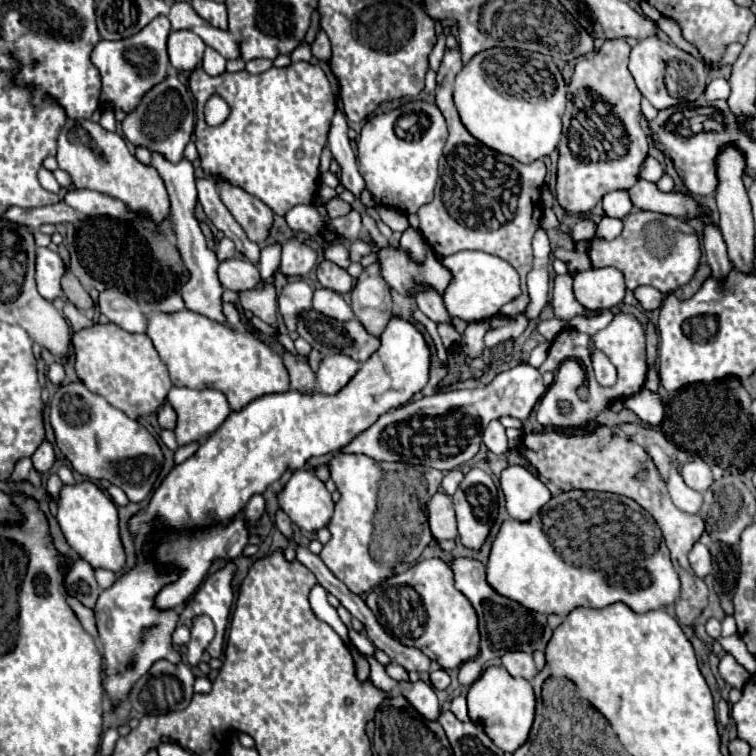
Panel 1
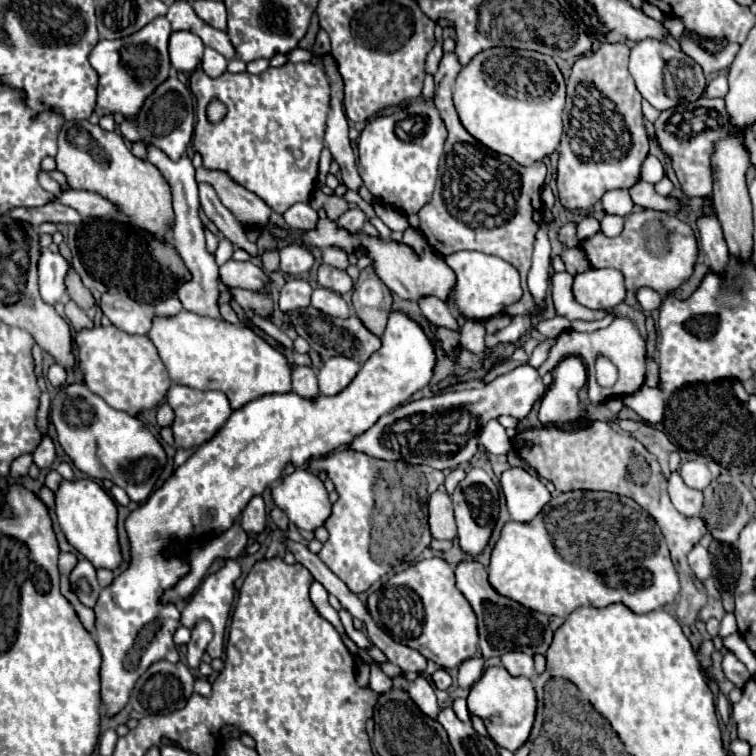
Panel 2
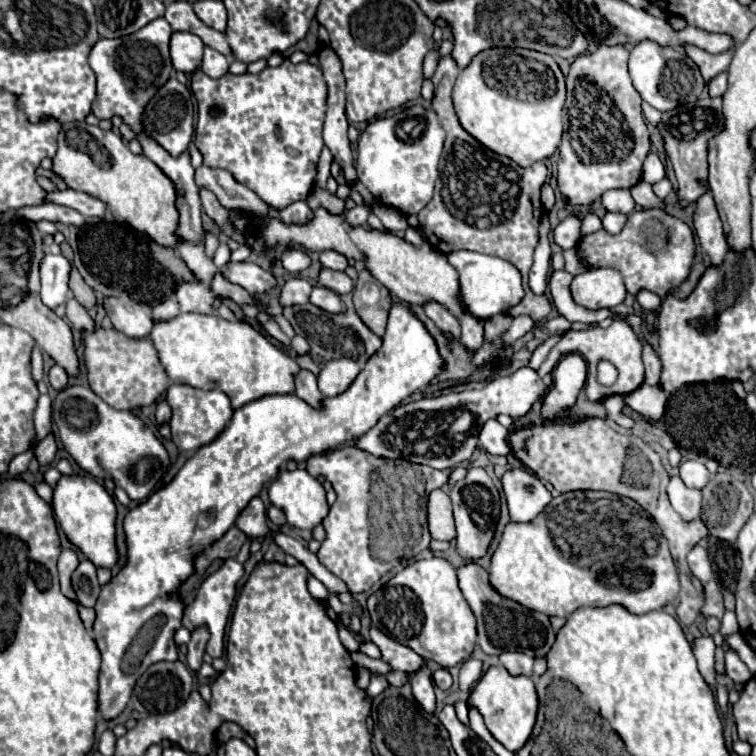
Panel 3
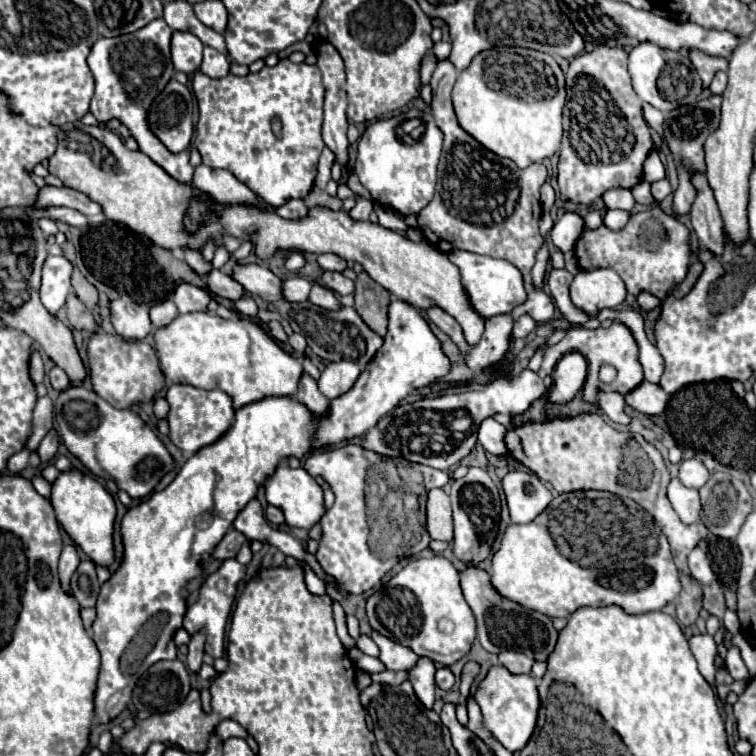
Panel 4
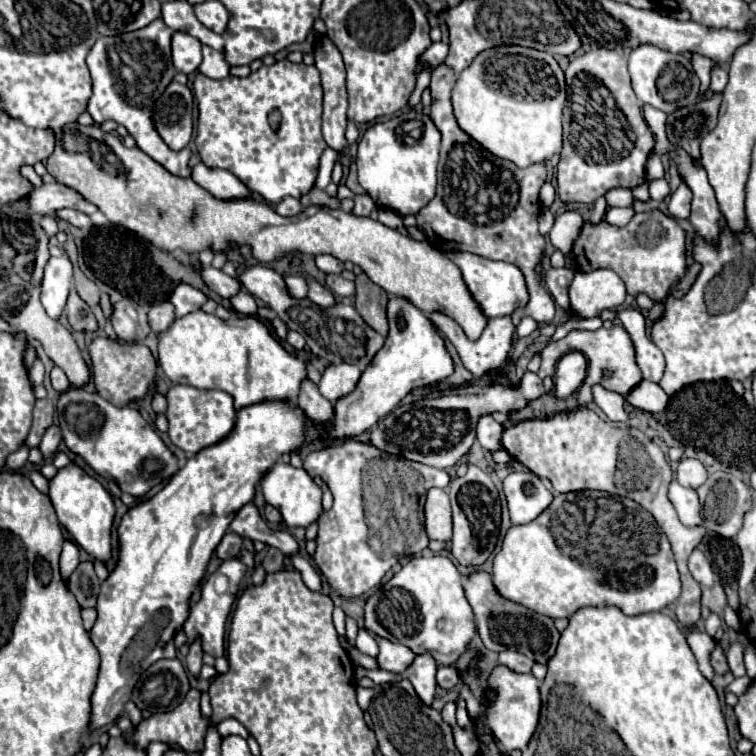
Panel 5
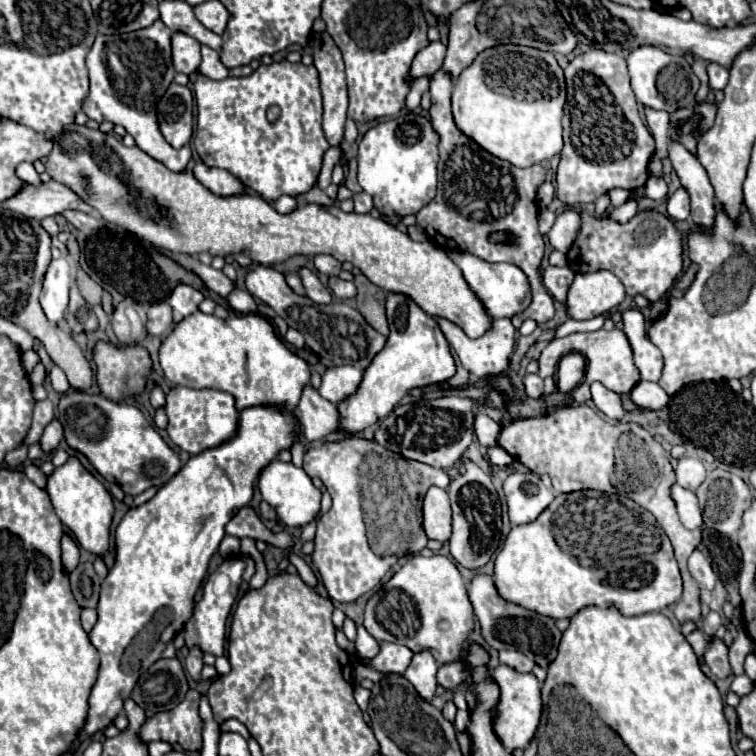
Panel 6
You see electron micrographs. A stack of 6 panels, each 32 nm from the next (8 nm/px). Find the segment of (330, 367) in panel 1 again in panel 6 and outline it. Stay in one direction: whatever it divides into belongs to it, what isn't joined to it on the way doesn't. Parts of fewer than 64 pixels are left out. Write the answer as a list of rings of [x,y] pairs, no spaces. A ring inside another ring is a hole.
[[[338,366],[338,368],[330,368],[326,370],[326,374],[322,376],[322,386],[320,386],[320,396],[330,400],[332,404],[340,404],[342,400],[346,400],[348,396],[352,396],[360,382],[362,382],[364,372],[352,366]]]

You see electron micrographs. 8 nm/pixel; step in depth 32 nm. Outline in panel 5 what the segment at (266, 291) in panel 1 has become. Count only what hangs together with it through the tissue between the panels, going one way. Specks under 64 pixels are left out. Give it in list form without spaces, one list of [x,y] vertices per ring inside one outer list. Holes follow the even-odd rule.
[[[200,266],[198,268],[198,274],[206,282],[206,286],[210,290],[214,290],[216,294],[220,294],[222,298],[230,298],[230,296],[234,296],[240,290],[236,278],[230,278],[222,270],[216,270],[212,266]]]

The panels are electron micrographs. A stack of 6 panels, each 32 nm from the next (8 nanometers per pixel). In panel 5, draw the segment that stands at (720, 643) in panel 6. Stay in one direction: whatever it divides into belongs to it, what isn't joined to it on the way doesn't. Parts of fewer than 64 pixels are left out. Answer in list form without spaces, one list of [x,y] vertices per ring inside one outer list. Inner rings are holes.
[[[716,644],[716,648],[710,652],[710,664],[712,664],[712,668],[714,668],[714,674],[718,674],[718,676],[724,676],[724,674],[730,672],[726,654],[724,654],[724,650],[722,650],[720,644]]]

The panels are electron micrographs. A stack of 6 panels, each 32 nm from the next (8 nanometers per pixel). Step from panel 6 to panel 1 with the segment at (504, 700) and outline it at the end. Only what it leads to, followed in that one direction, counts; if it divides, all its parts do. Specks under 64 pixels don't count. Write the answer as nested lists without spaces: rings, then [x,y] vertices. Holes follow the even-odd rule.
[[[490,666],[482,672],[482,676],[470,686],[468,692],[468,714],[472,720],[480,720],[484,724],[484,732],[488,738],[504,752],[518,750],[532,728],[536,710],[536,696],[532,684],[526,678],[514,678],[506,672],[504,666]]]

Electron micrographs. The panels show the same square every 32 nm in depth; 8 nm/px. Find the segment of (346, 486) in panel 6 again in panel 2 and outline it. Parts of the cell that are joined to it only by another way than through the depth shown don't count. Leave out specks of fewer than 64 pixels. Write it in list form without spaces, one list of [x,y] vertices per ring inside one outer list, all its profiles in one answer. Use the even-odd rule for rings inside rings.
[[[342,448],[336,452],[330,452],[320,458],[312,458],[308,462],[308,470],[312,474],[326,472],[328,478],[334,482],[334,488],[338,492],[338,500],[332,506],[332,514],[326,520],[328,540],[324,542],[320,550],[320,560],[336,574],[344,584],[354,592],[366,592],[374,582],[382,576],[382,564],[372,560],[368,546],[370,546],[370,514],[372,514],[372,484],[376,478],[376,466],[372,464],[372,458],[364,452],[356,452],[352,448]]]

